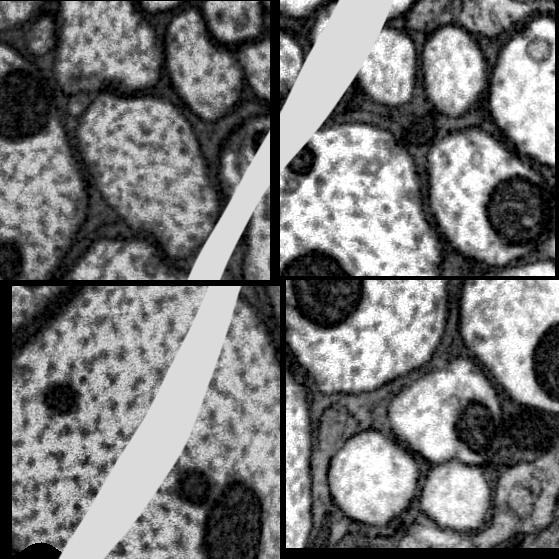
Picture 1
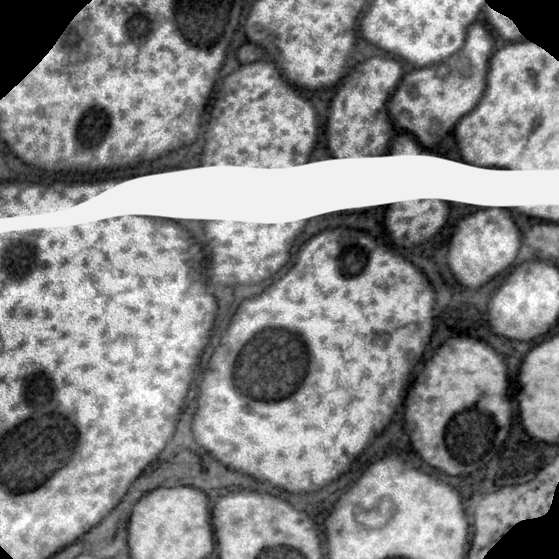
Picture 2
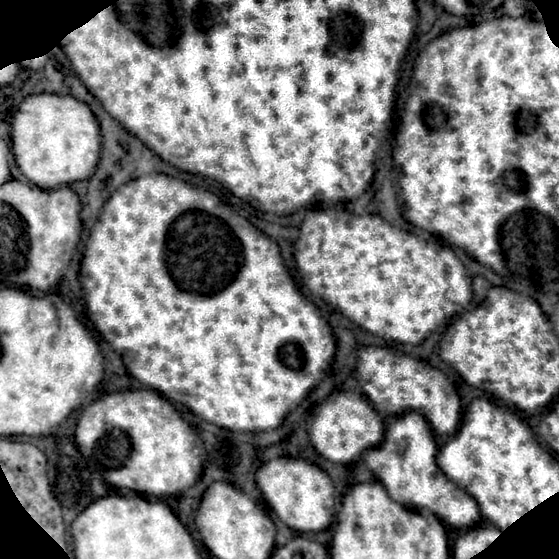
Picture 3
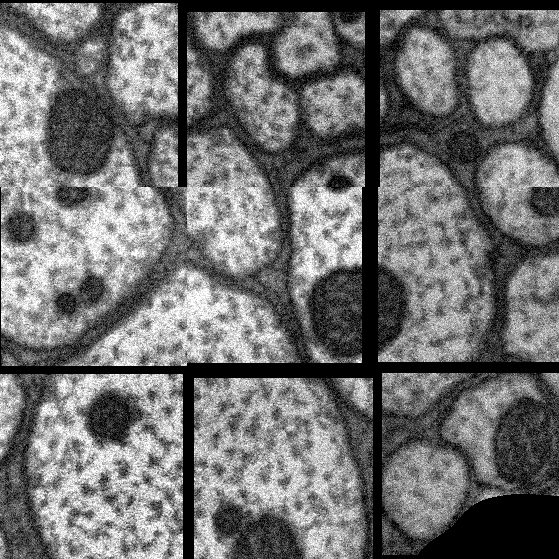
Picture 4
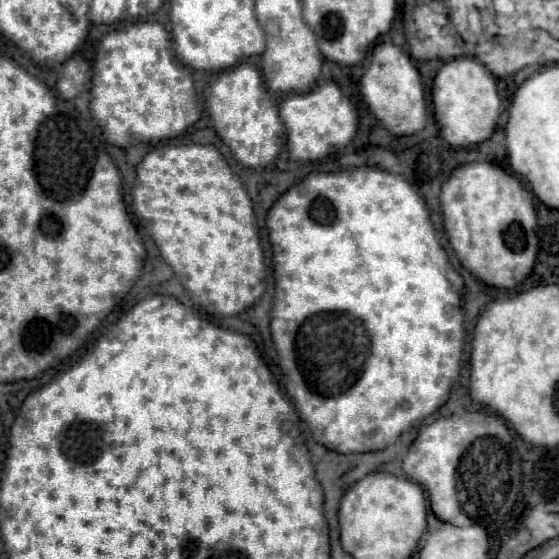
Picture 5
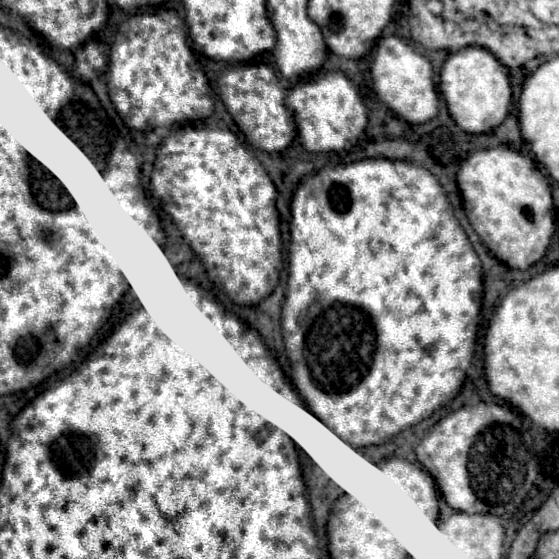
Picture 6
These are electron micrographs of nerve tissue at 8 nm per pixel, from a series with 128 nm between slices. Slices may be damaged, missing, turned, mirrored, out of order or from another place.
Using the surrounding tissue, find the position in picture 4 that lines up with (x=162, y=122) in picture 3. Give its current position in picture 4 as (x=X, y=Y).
(x=321, y=452)

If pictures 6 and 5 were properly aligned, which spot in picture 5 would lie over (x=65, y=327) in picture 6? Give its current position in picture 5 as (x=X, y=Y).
(x=78, y=314)

